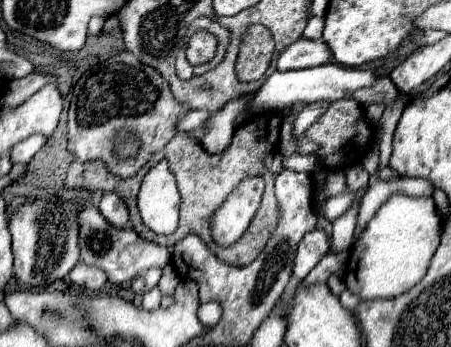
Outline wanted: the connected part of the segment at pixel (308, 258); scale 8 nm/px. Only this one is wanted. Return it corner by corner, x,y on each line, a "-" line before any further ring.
312,230
308,232
300,244
298,244
298,254
294,260
294,280
304,280
308,272
328,254
328,236
324,230

